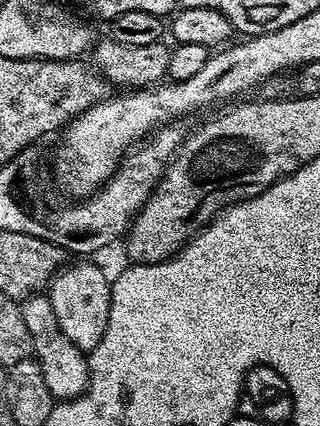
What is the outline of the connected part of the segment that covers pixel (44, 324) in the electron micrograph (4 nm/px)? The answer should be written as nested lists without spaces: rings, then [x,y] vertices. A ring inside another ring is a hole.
[[[47,294],[29,295],[20,303],[20,312],[22,321],[26,321],[26,329],[30,329],[31,354],[40,364],[42,375],[46,377],[46,389],[50,389],[53,400],[67,401],[79,397],[88,388],[88,361],[85,352],[79,351],[62,333],[58,317],[54,317],[54,305],[50,305]]]

